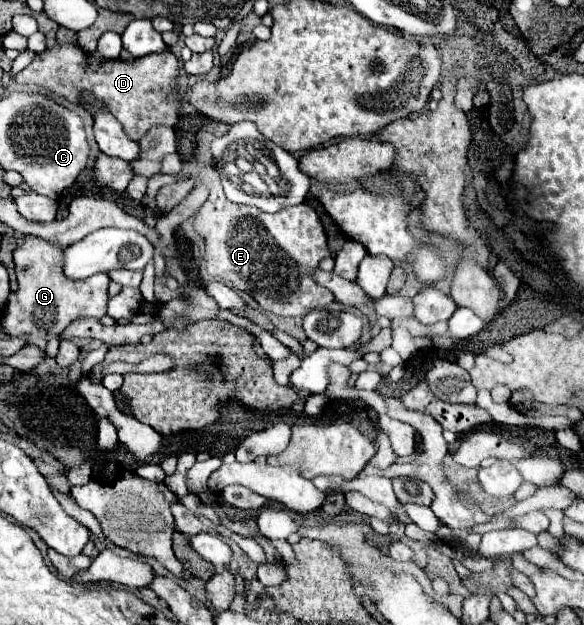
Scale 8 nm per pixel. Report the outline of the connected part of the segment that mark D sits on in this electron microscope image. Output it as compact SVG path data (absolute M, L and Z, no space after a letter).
M56 43L52 49L46 49L34 57L34 61L16 75L18 83L38 83L70 101L80 101L80 91L90 91L98 99L106 103L110 113L122 123L126 133L140 141L142 135L150 129L150 125L170 125L174 127L178 121L178 103L170 93L176 87L180 61L170 53L150 53L134 63L126 63L120 59L104 61L98 67L92 67L88 55L74 43Z

